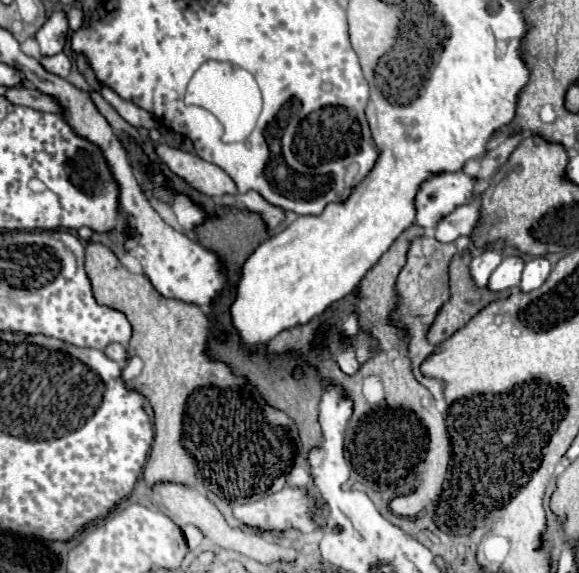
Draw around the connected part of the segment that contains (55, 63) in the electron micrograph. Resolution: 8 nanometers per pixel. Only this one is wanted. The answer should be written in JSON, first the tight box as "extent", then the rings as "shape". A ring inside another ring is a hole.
{"extent":[40,52,70,78],"shape":[[[64,52],[60,54],[54,54],[54,56],[42,56],[40,58],[40,64],[50,72],[50,74],[56,74],[60,78],[66,78],[70,74],[70,60]]]}

